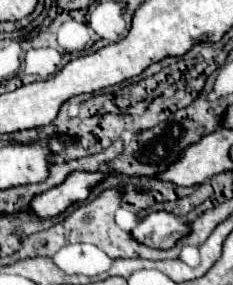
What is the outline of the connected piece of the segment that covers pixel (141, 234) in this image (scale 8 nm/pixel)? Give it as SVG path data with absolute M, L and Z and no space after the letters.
M152 212L132 230L132 236L150 248L172 248L188 234L190 226L172 212Z

